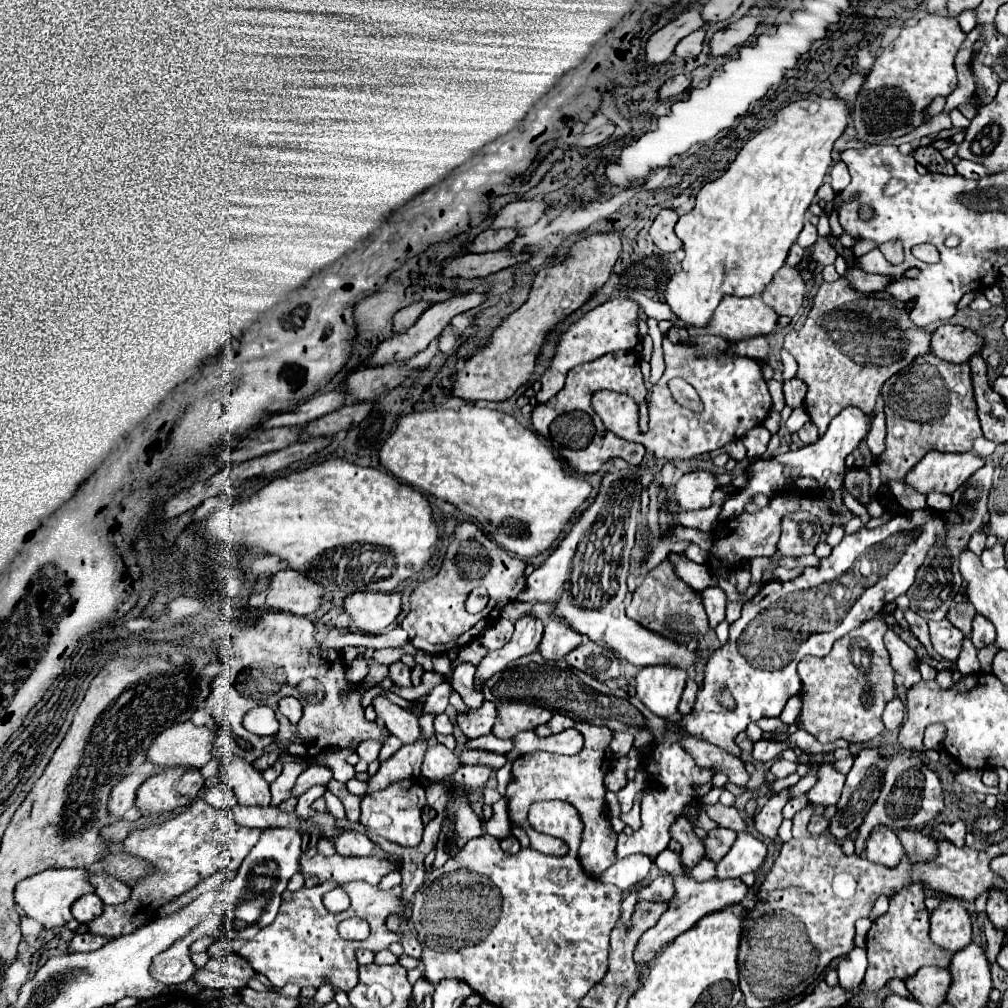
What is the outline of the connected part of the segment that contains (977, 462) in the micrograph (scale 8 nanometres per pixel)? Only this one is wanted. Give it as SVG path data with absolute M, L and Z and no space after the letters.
M929 452L923 456L921 462L917 462L917 466L913 466L913 470L909 470L909 474L903 478L903 484L911 486L921 494L953 494L983 464L983 458L979 458L975 452Z

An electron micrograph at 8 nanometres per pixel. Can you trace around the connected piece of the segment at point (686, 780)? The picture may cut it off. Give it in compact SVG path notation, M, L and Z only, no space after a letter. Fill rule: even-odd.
M667 732L665 738L661 742L657 742L645 754L644 760L647 763L649 778L659 782L663 786L663 790L659 790L659 792L645 792L643 794L643 800L641 800L641 822L643 822L641 830L633 832L631 838L625 836L625 834L619 834L619 840L617 840L617 858L625 858L629 854L641 852L641 854L647 854L653 860L661 850L667 848L667 844L671 840L669 826L681 816L685 804L699 806L699 798L711 790L711 782L709 780L711 780L711 776L715 772L695 766L693 758L679 746L677 736L673 732ZM649 753L653 754L655 762L647 762L646 756ZM693 784L697 784L697 788L693 788Z

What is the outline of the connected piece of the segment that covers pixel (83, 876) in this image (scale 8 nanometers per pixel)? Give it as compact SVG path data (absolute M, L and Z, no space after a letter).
M83 868L45 870L45 872L39 872L35 876L21 880L15 886L15 902L19 904L25 916L35 918L45 928L55 928L71 920L71 904L87 892L93 892L93 886L87 882L87 870Z

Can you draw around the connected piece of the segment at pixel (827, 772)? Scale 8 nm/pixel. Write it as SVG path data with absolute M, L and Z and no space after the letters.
M821 764L817 770L817 782L807 792L807 800L811 804L821 806L835 805L840 799L846 776L835 772L831 764Z

